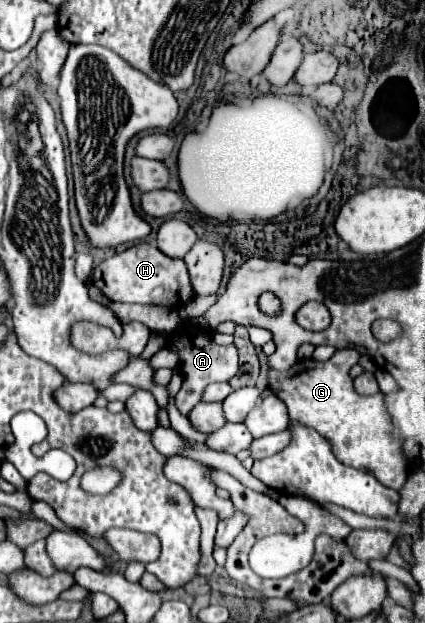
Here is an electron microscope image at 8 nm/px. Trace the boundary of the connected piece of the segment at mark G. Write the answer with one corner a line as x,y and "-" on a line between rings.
355,350
335,352
325,362
299,360
287,372
269,370
269,390
287,404
291,420
313,426
329,440
339,462
371,472
387,488
399,490
407,480
407,462
401,450
403,442
393,436
393,426
383,402
385,396
359,396
353,390
353,380
349,376
353,364
357,364

